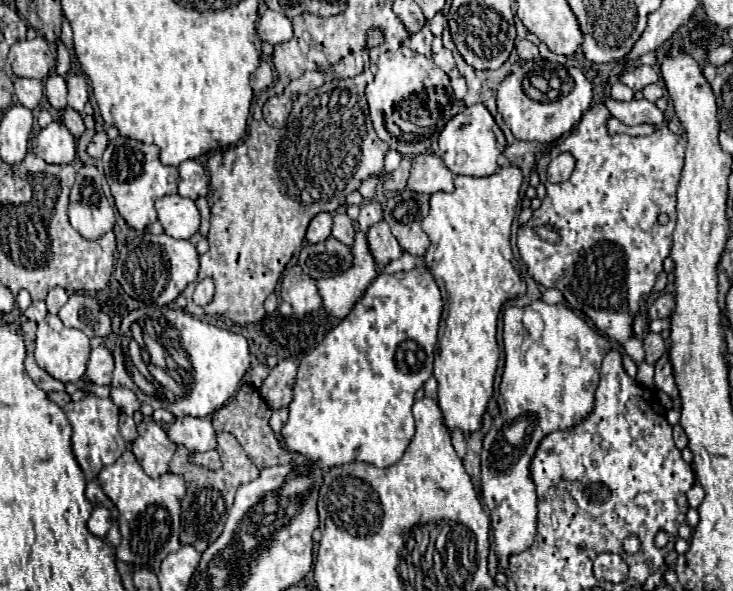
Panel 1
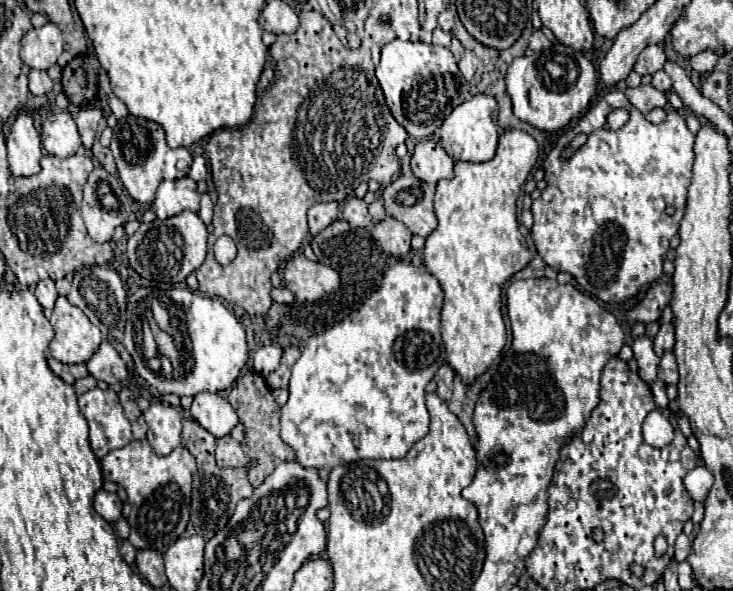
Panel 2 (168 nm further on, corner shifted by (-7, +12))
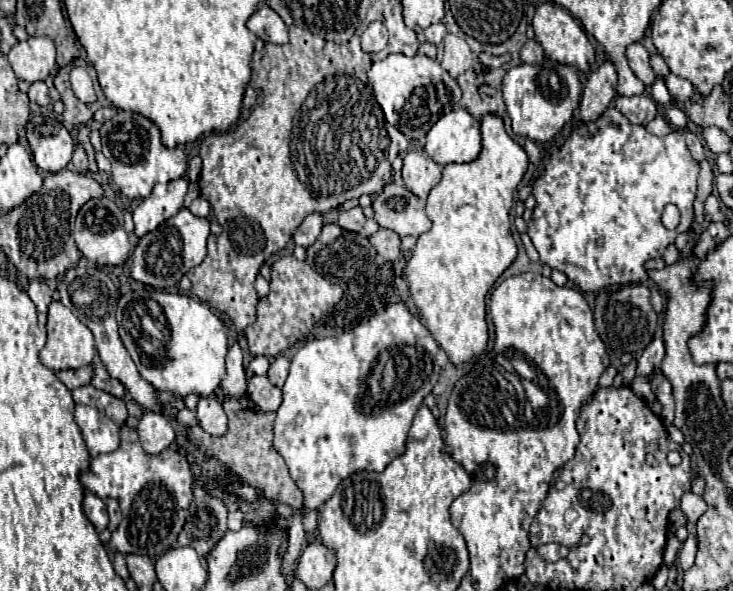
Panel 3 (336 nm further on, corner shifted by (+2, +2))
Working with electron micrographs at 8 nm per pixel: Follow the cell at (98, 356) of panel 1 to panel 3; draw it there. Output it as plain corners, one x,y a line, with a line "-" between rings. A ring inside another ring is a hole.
96,362
92,386
96,386
98,390
104,390
104,392
108,392
108,394
112,394
112,396
116,396
116,398
124,398
124,394
126,394
126,388
122,386
122,382
116,380
116,378
112,378
112,376
104,370
104,366
102,366
100,362

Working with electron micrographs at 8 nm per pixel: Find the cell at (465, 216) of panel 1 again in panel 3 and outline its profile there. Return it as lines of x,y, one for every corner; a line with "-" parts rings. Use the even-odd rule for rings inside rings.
484,114
484,116
480,118
480,122
482,122
482,150
480,150
480,156
478,156
476,160
472,160
472,162
466,162
466,164
446,164
446,166
442,168
442,180
432,188
432,192
430,192
430,196
428,196
428,204
426,204
426,214
428,214
428,218
432,220
432,228
430,228
428,232
424,232
424,234
418,236
418,244
416,244
414,250
412,250
412,258
410,258
410,262
406,264
406,276
408,276
410,294
412,294
412,298
414,298
414,304
416,304
418,312
420,312
422,320
426,322
428,330
430,330
432,336
436,338
438,346
442,346
442,348
446,350
450,362
456,364
456,366
460,366
462,362
470,360
474,354
480,354
480,352
486,348
486,344
488,344
486,294
488,294
488,290
492,288
492,284
498,280
498,276
500,276
500,274
514,262
514,258
516,258
516,242
514,242
514,238
512,238
512,234
510,234
510,214
508,214
508,210
510,210
512,204
514,204
516,188
518,188
518,184
520,184
520,180
522,180
526,168
528,168
528,156
526,156
526,152
506,134
504,122
502,122
502,118
500,118
498,114

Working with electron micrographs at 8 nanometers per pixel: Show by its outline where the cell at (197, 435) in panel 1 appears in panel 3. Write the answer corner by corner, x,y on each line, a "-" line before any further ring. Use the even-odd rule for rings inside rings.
200,398
198,408
196,408
196,416
200,420
202,430
206,430
208,434
212,434
212,436
226,434
228,418
224,414
222,404
216,398

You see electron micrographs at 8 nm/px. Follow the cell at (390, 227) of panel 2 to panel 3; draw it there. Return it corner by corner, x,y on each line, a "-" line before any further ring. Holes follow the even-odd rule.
380,228
376,234
370,236
372,246
376,248
376,252
386,260
386,262
398,262
402,258
402,250
400,250
400,236
392,230

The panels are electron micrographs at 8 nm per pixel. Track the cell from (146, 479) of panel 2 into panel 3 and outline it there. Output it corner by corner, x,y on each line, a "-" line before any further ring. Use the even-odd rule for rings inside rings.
126,424
120,426
118,450
92,458
88,472
80,474
80,482
86,490
100,498
116,498
120,502
122,522
112,532
110,548
120,554
146,554
152,562
174,546
186,522
192,502
192,480
188,460
176,448
166,448
156,456
146,454
136,430

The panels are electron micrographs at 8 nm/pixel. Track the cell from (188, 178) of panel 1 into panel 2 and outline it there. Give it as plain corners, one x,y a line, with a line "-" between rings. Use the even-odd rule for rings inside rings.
195,154
195,156
193,156
191,170
189,170
189,178
195,180
195,182
199,182
199,180
205,180
207,174
209,174
209,170
207,170
207,160
205,160
205,156

